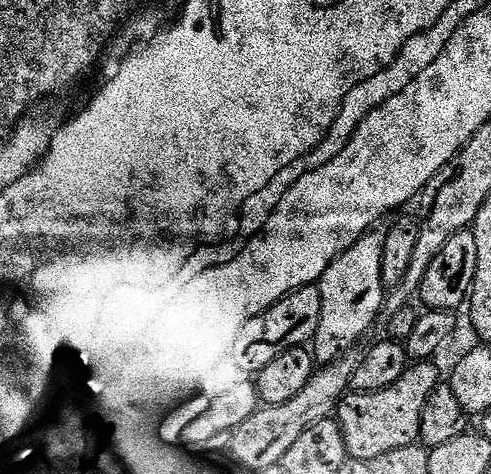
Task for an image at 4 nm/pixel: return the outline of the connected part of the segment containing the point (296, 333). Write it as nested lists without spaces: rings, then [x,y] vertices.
[[[309,285],[291,291],[285,299],[279,299],[273,307],[256,315],[246,325],[242,333],[236,335],[235,350],[253,369],[270,365],[286,349],[311,344],[316,337],[318,321],[322,321],[322,297],[319,286]]]

